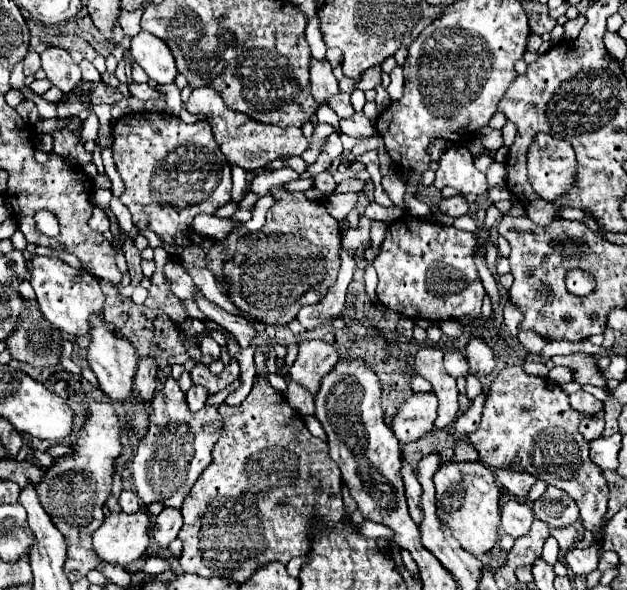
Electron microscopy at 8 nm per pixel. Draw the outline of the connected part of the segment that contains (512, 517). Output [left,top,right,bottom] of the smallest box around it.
[500,499,534,539]

